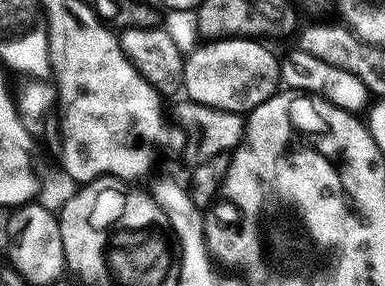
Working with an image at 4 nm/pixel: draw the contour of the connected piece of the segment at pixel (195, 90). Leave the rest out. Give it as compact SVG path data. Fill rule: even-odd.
M245 37L211 39L200 49L188 52L183 63L182 92L199 105L250 114L252 109L274 97L281 85L280 58L274 57L262 43L262 40Z

